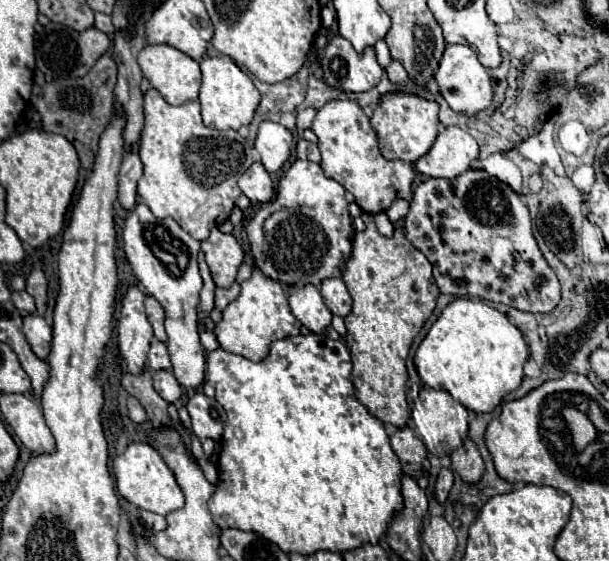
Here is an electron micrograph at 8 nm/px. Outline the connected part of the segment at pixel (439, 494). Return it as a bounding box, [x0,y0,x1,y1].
[435,469,453,503]

